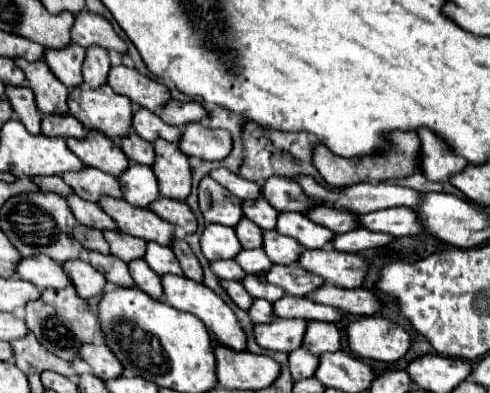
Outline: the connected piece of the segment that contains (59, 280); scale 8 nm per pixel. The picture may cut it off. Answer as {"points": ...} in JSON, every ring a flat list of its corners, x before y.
{"points":[[36,254,32,258,24,258,18,266,16,272,22,280,32,282,40,290,46,288,64,288,70,284,68,274,64,272,62,264,54,262,52,258,46,258,44,254]]}

